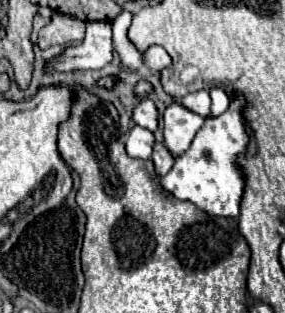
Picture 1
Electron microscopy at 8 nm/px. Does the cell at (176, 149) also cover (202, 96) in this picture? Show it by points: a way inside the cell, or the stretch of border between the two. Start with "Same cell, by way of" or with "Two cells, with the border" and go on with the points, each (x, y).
Two cells, with the border (180, 101), (187, 109), (191, 109), (191, 111), (205, 118)

